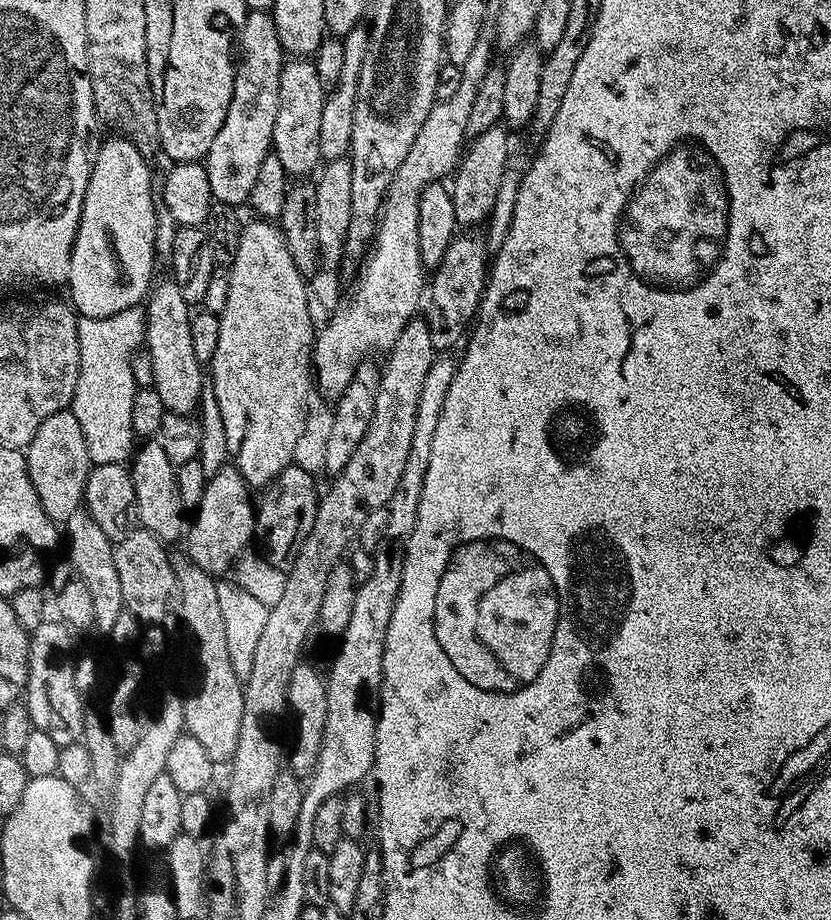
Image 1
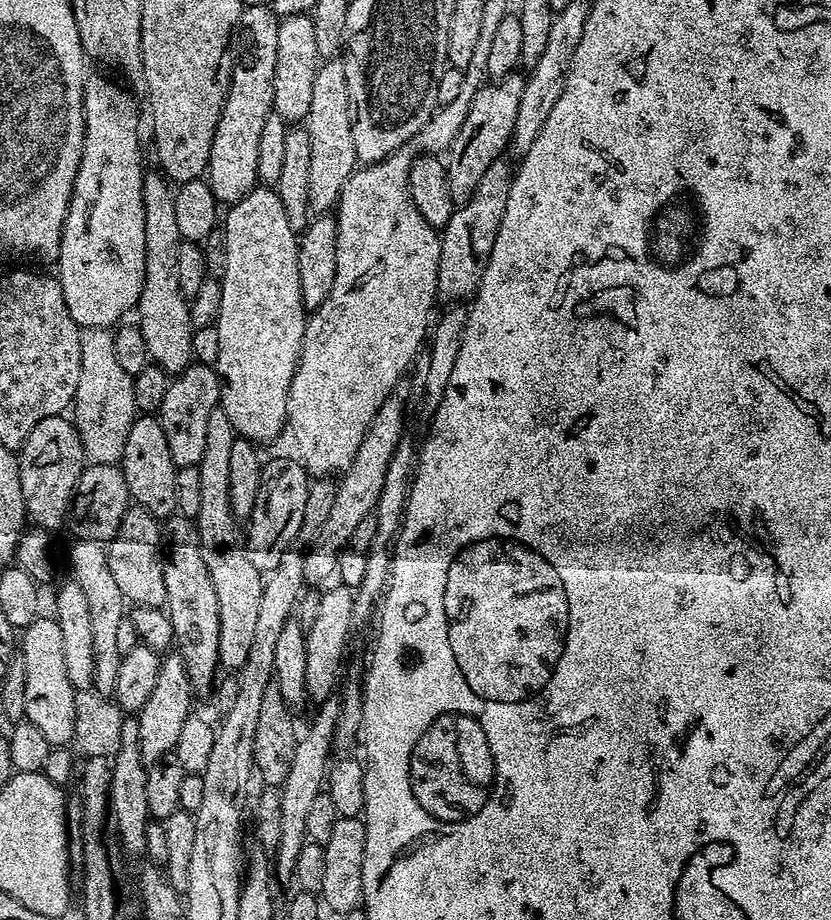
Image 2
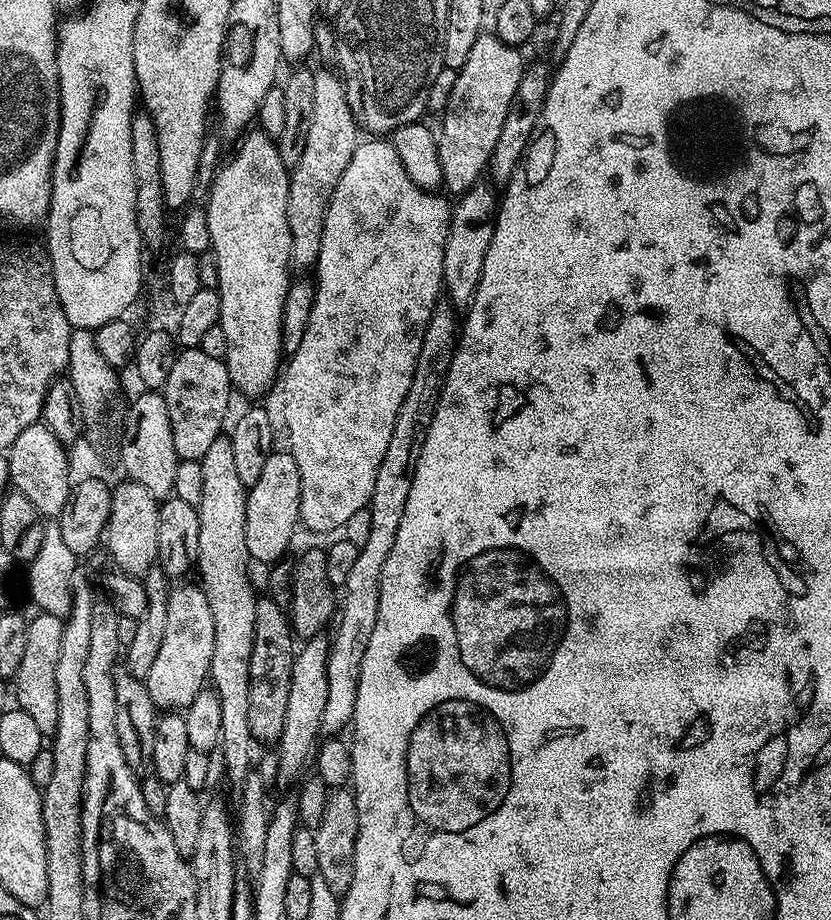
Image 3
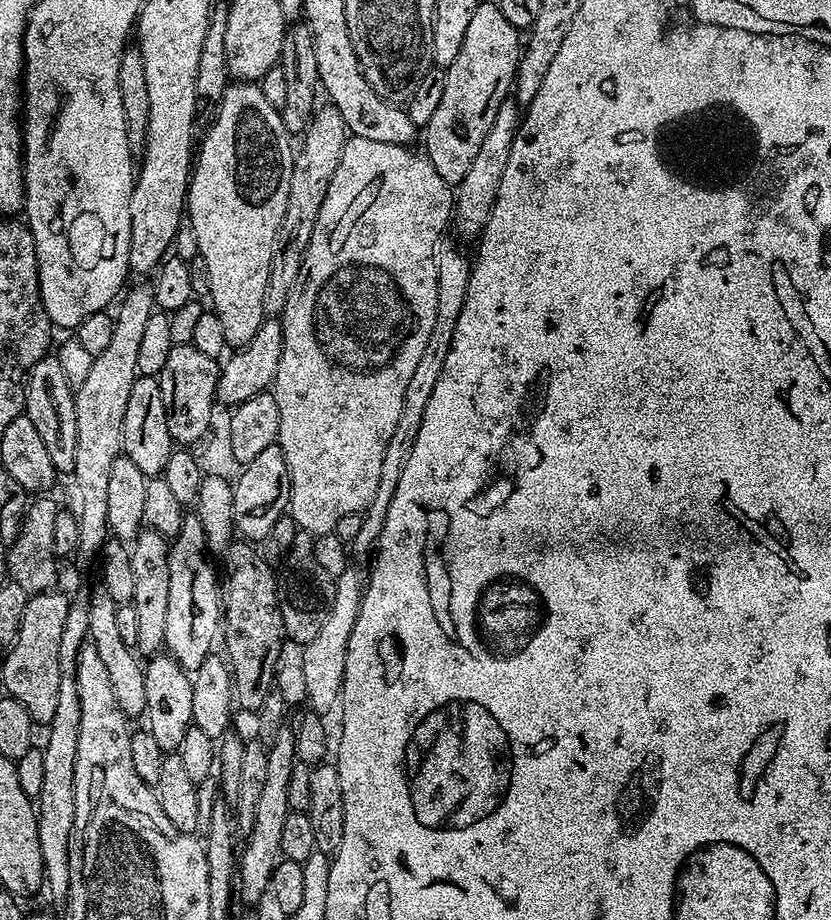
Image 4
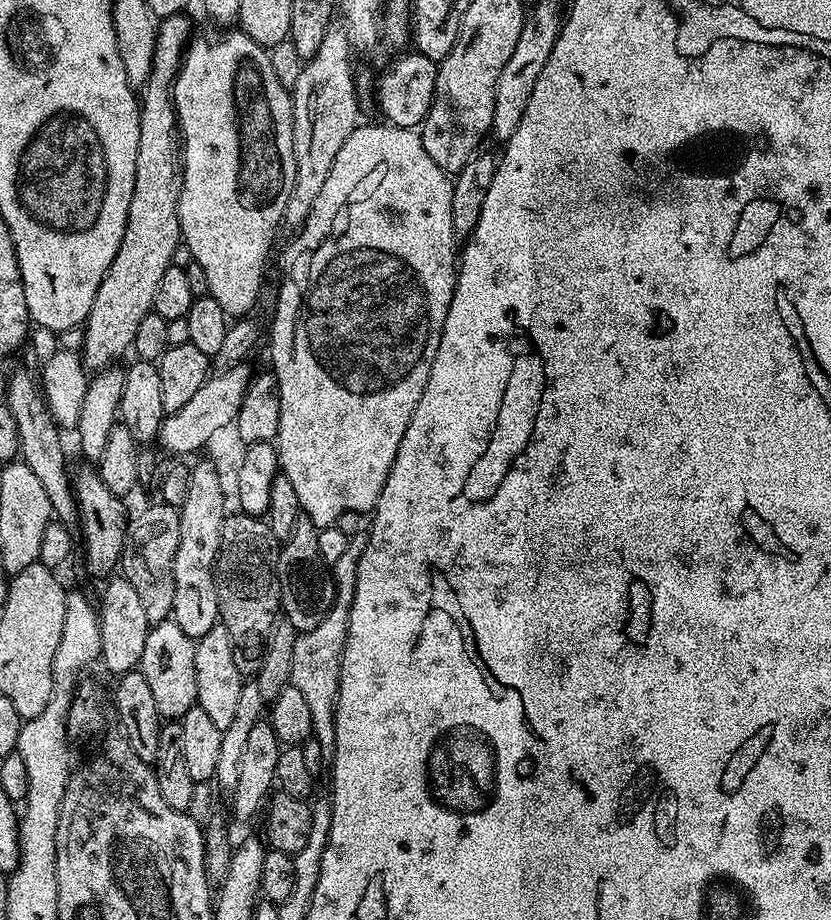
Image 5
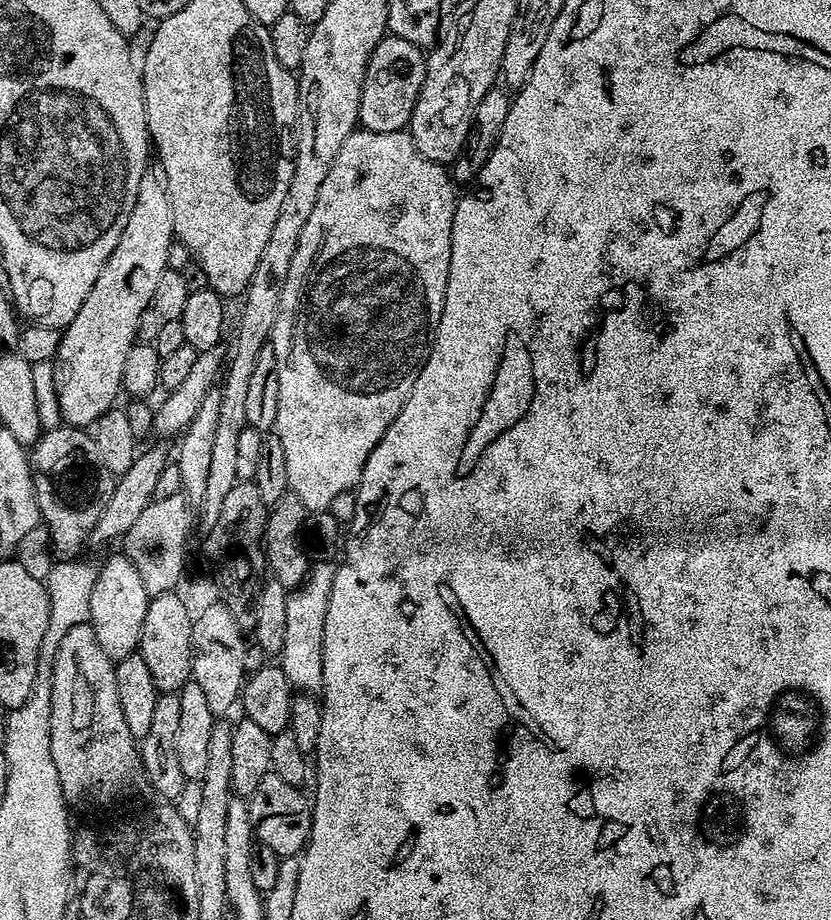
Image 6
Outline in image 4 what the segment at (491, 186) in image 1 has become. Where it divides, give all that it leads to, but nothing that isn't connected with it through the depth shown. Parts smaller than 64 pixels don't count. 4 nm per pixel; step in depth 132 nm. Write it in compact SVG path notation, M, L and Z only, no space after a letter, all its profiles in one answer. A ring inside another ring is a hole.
M480 3L474 10L474 18L470 18L470 27L466 29L466 39L462 42L462 50L458 50L458 58L443 73L442 102L438 102L434 118L430 118L430 122L422 128L423 151L434 170L438 170L438 174L449 186L460 184L462 178L466 178L486 134L490 134L490 126L494 126L494 118L498 118L502 102L509 99L516 83L516 67L521 51L521 33L506 20L502 10L495 3Z

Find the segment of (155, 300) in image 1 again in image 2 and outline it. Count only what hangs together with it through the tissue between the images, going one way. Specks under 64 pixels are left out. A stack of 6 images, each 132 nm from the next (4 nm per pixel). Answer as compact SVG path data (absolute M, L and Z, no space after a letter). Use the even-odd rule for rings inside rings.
M148 170L144 173L142 182L142 210L146 218L146 266L144 267L144 281L140 291L138 313L140 320L138 327L145 338L146 350L151 363L169 374L183 372L189 364L193 363L192 355L192 319L188 309L189 297L182 294L178 286L178 250L182 243L178 234L178 221L174 211L174 188L159 171Z

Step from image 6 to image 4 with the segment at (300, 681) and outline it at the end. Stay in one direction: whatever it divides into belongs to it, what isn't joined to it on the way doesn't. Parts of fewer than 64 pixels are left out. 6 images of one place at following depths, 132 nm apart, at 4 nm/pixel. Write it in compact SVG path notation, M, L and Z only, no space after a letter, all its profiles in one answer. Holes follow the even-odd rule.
M356 566L342 570L335 578L334 606L330 606L330 615L318 635L303 645L300 656L300 676L304 679L304 692L308 695L307 707L317 714L325 714L332 707L339 705L344 691L344 671L346 670L346 654L350 634L354 630L354 622L360 613L360 599L364 596L365 577L360 576Z

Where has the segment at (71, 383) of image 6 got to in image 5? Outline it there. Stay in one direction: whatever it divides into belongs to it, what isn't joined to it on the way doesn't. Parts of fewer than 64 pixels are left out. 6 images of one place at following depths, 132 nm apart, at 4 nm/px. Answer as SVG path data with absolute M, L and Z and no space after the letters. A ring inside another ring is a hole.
M177 14L175 16L166 16L159 21L156 30L156 45L154 46L154 62L152 63L152 73L148 79L148 83L142 89L142 99L140 100L140 141L138 142L138 162L134 170L134 194L130 198L130 210L126 218L126 230L122 234L122 242L118 246L118 254L114 258L114 262L110 262L110 270L106 270L106 274L102 278L102 286L98 286L98 294L94 294L94 306L90 306L90 314L84 321L82 327L85 334L84 347L82 349L82 359L85 369L103 370L109 366L115 365L116 360L125 351L131 349L134 342L134 334L138 334L138 322L142 322L142 318L146 318L146 314L152 311L152 303L154 302L154 289L158 287L158 282L162 278L162 274L166 274L166 270L172 265L174 258L174 246L182 243L180 235L180 223L178 222L178 202L180 201L180 191L184 185L184 174L182 171L182 140L178 135L178 121L176 118L176 105L172 102L172 84L176 80L177 74L180 73L180 61L190 43L190 35L188 36L188 20L187 15Z

